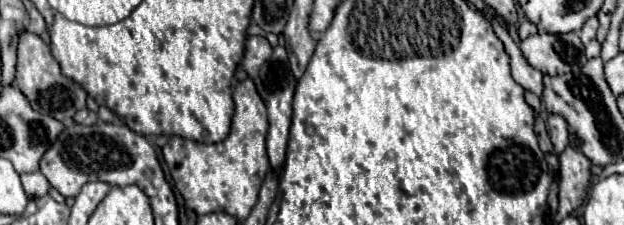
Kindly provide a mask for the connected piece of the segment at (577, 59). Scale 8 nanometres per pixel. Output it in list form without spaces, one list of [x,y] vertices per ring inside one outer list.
[[[539,32],[539,34],[523,40],[519,48],[521,48],[523,56],[529,60],[531,66],[535,66],[541,72],[549,72],[551,76],[561,74],[561,72],[571,72],[573,66],[587,64],[585,46],[583,46],[583,42],[579,40],[579,36],[575,32],[569,32],[569,34],[547,34],[547,32]]]

